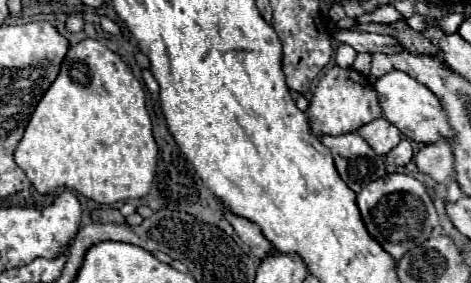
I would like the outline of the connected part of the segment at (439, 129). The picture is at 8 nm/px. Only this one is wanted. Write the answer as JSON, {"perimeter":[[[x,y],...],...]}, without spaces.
{"perimeter":[[[387,72],[385,76],[379,76],[375,82],[371,80],[371,84],[379,96],[383,118],[387,118],[393,126],[397,126],[399,132],[405,134],[409,140],[421,142],[421,144],[433,144],[441,136],[445,136],[449,142],[453,142],[453,130],[447,122],[447,116],[439,100],[429,88],[419,84],[415,78],[411,78],[405,72]]]}

